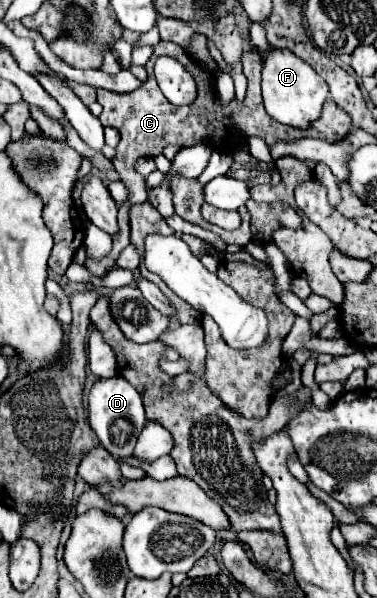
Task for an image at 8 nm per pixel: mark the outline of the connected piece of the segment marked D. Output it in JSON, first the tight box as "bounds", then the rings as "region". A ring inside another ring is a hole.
{"bounds":[88,376,146,458],"region":[[[122,376],[114,378],[104,378],[98,380],[90,394],[88,394],[88,420],[92,430],[96,432],[100,444],[114,456],[114,458],[128,458],[134,452],[134,444],[138,434],[142,432],[146,424],[144,416],[144,406],[142,406],[142,396],[138,390],[124,380]]]}

